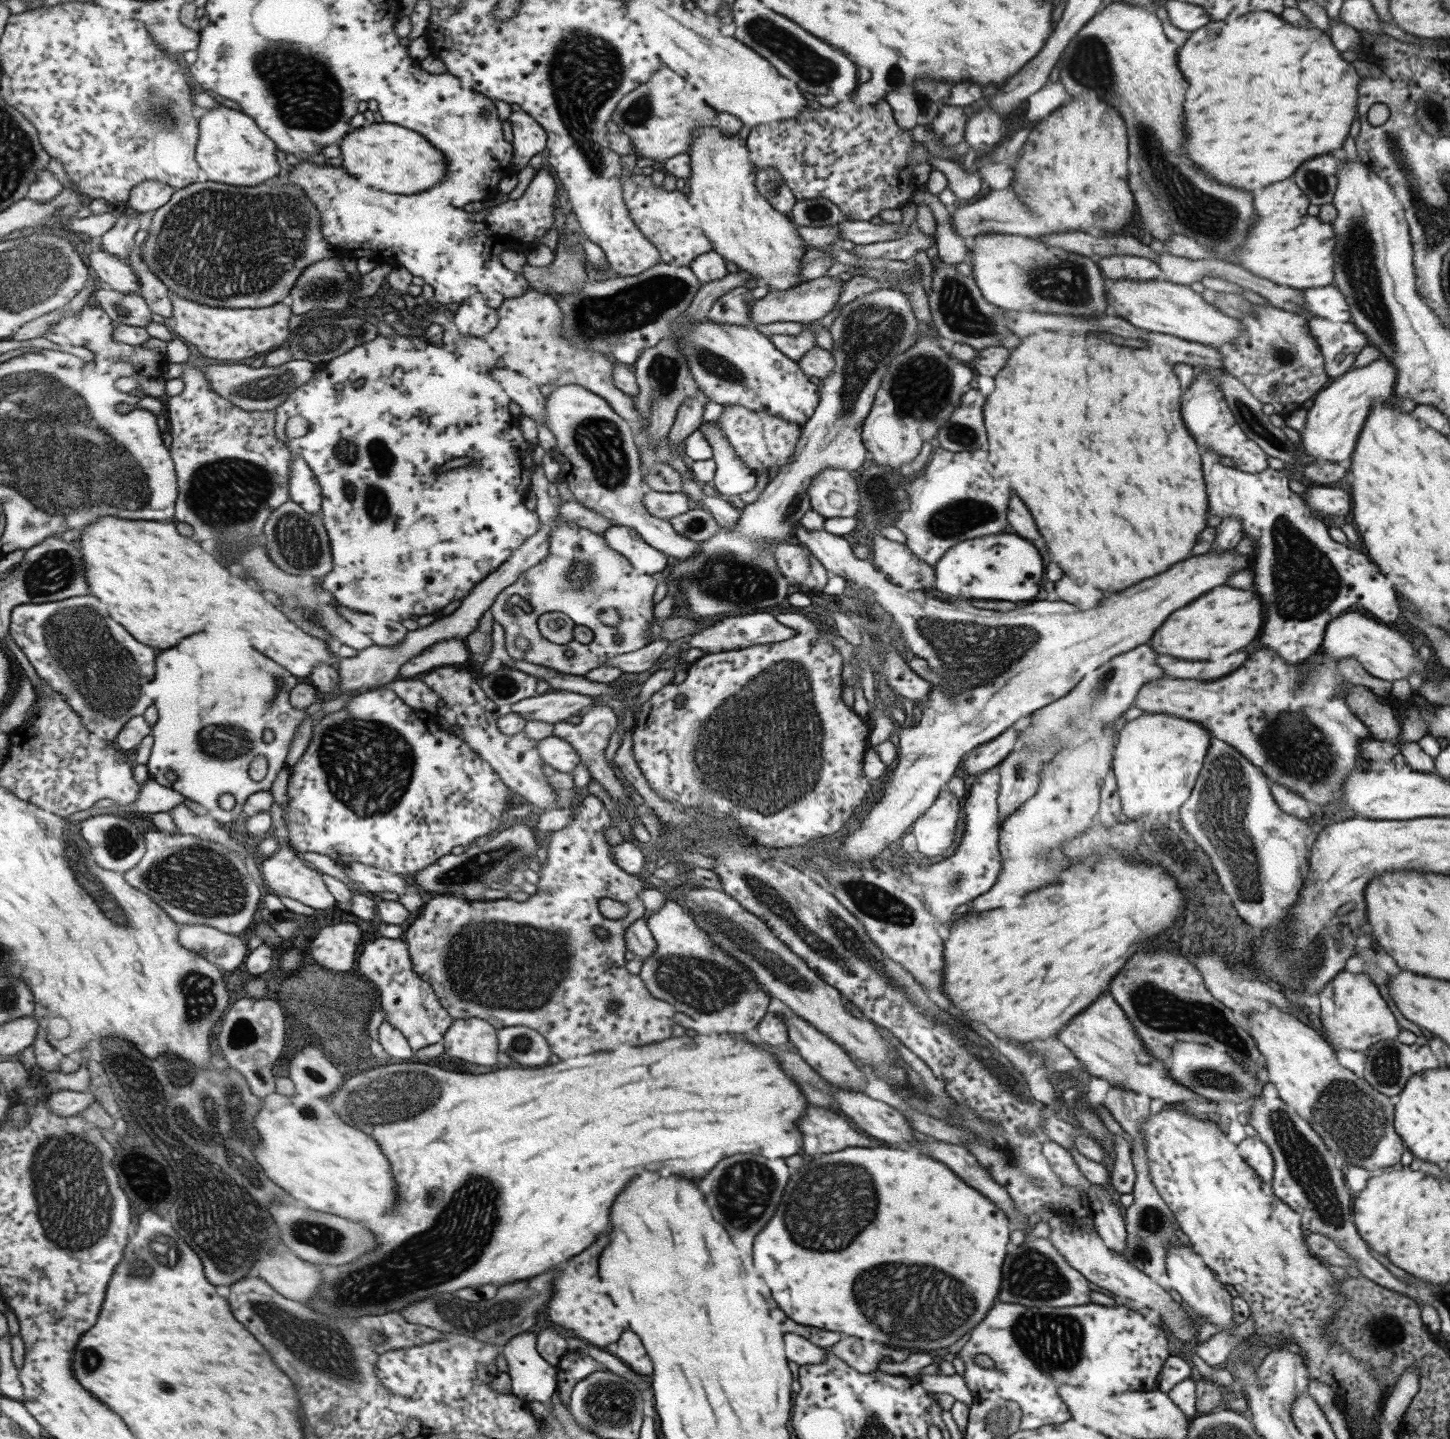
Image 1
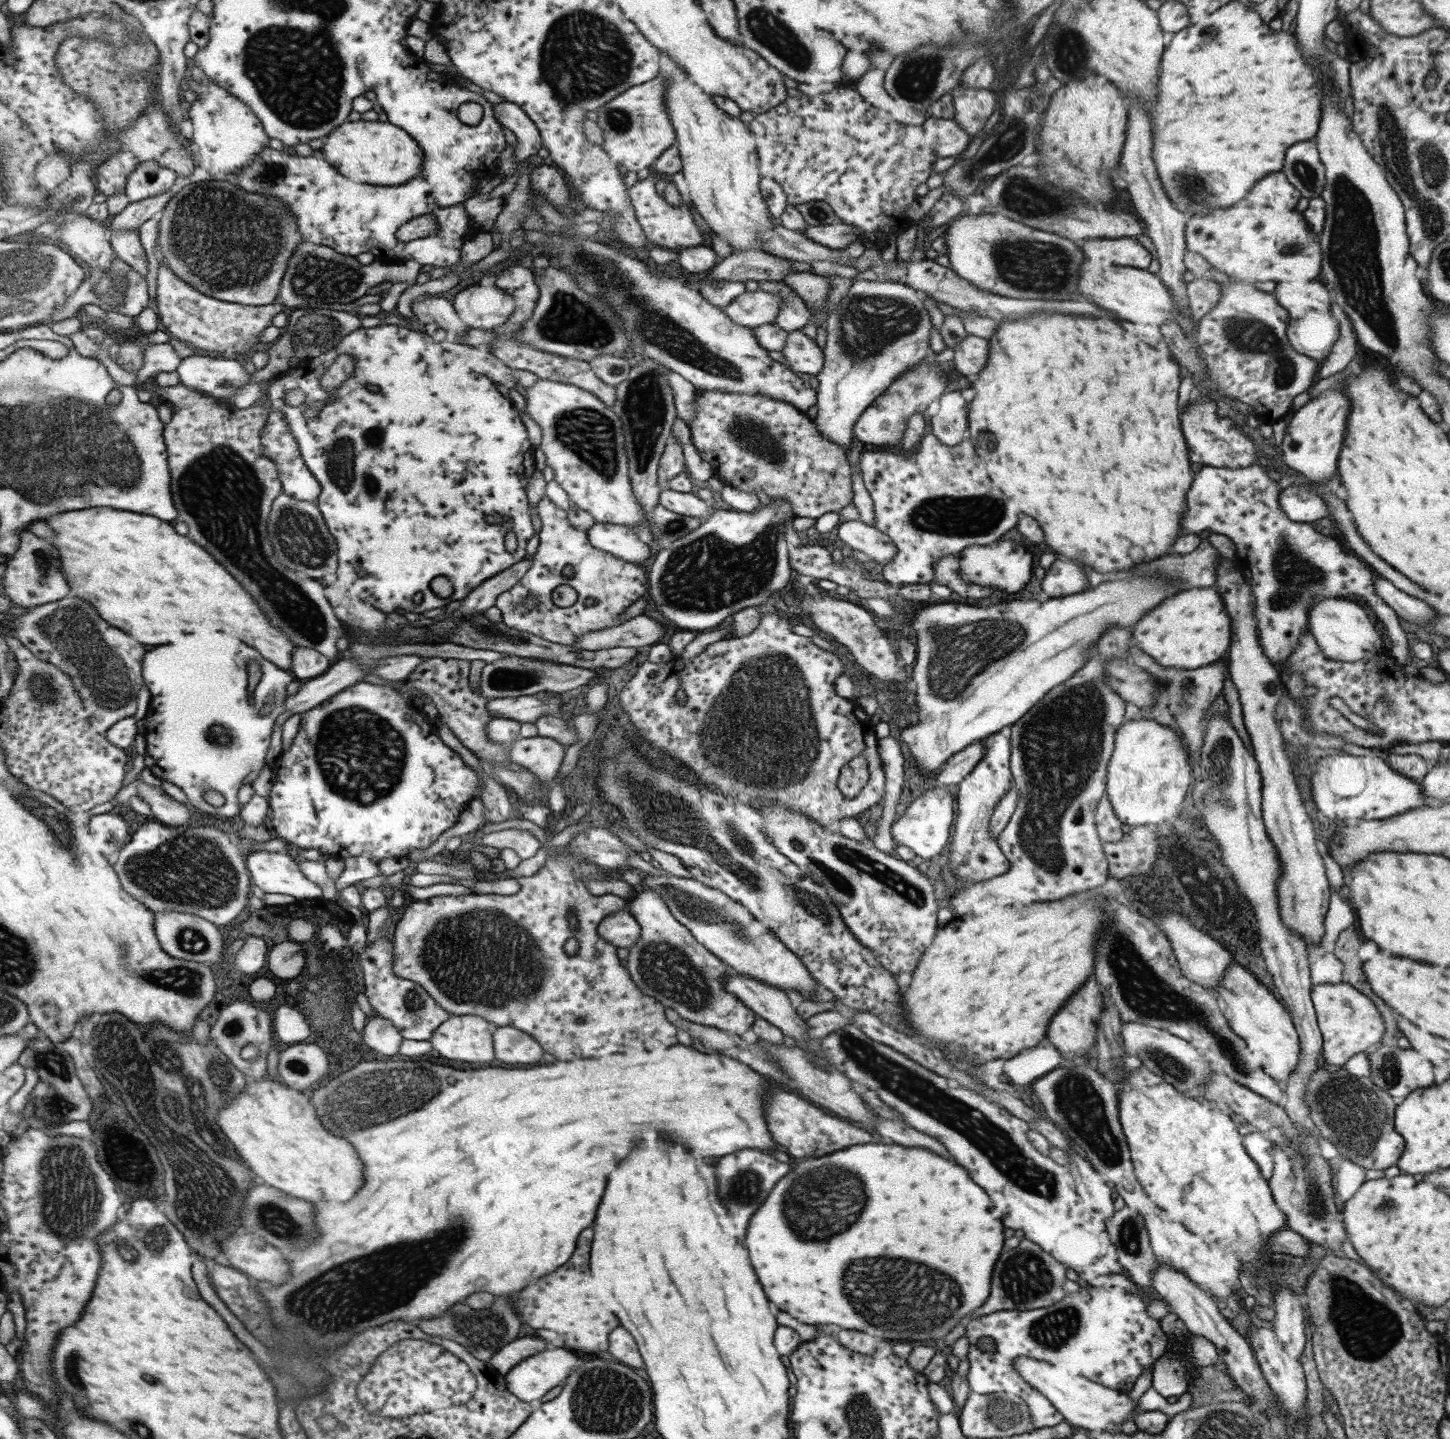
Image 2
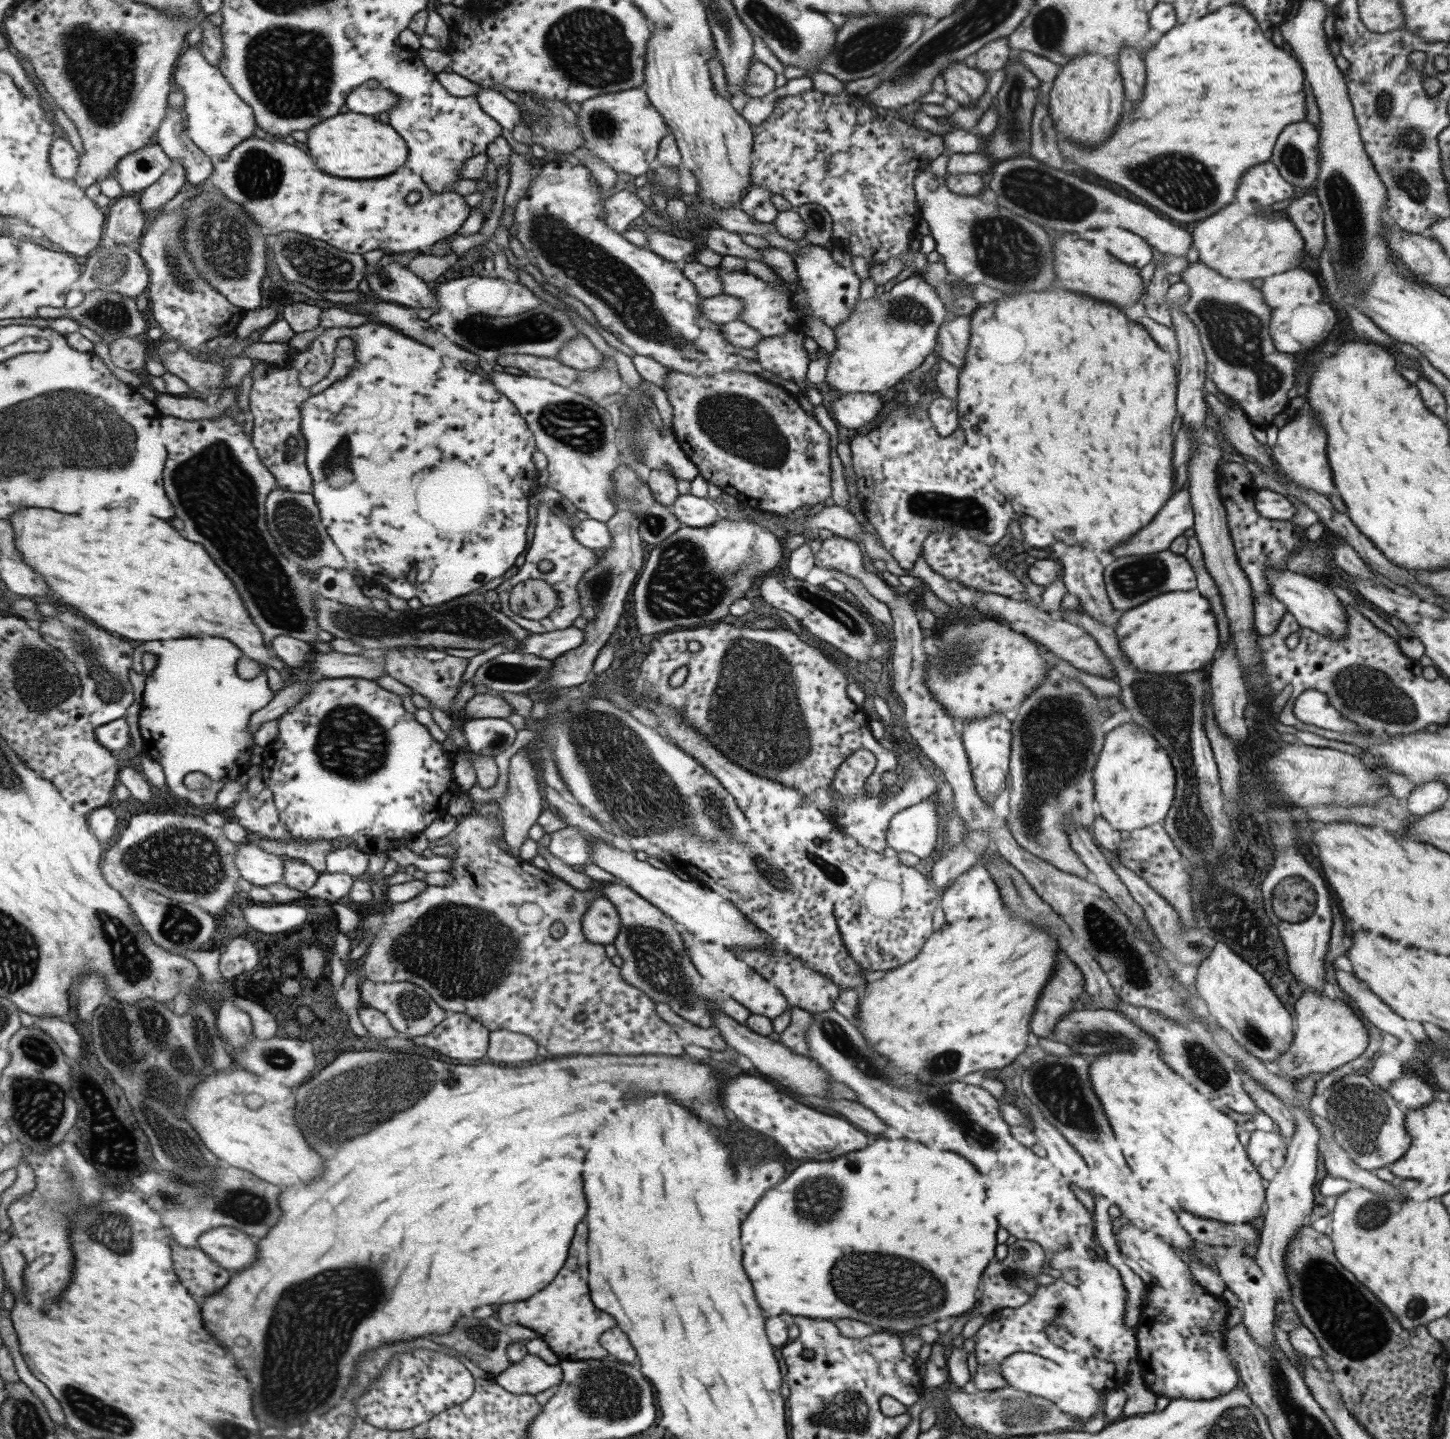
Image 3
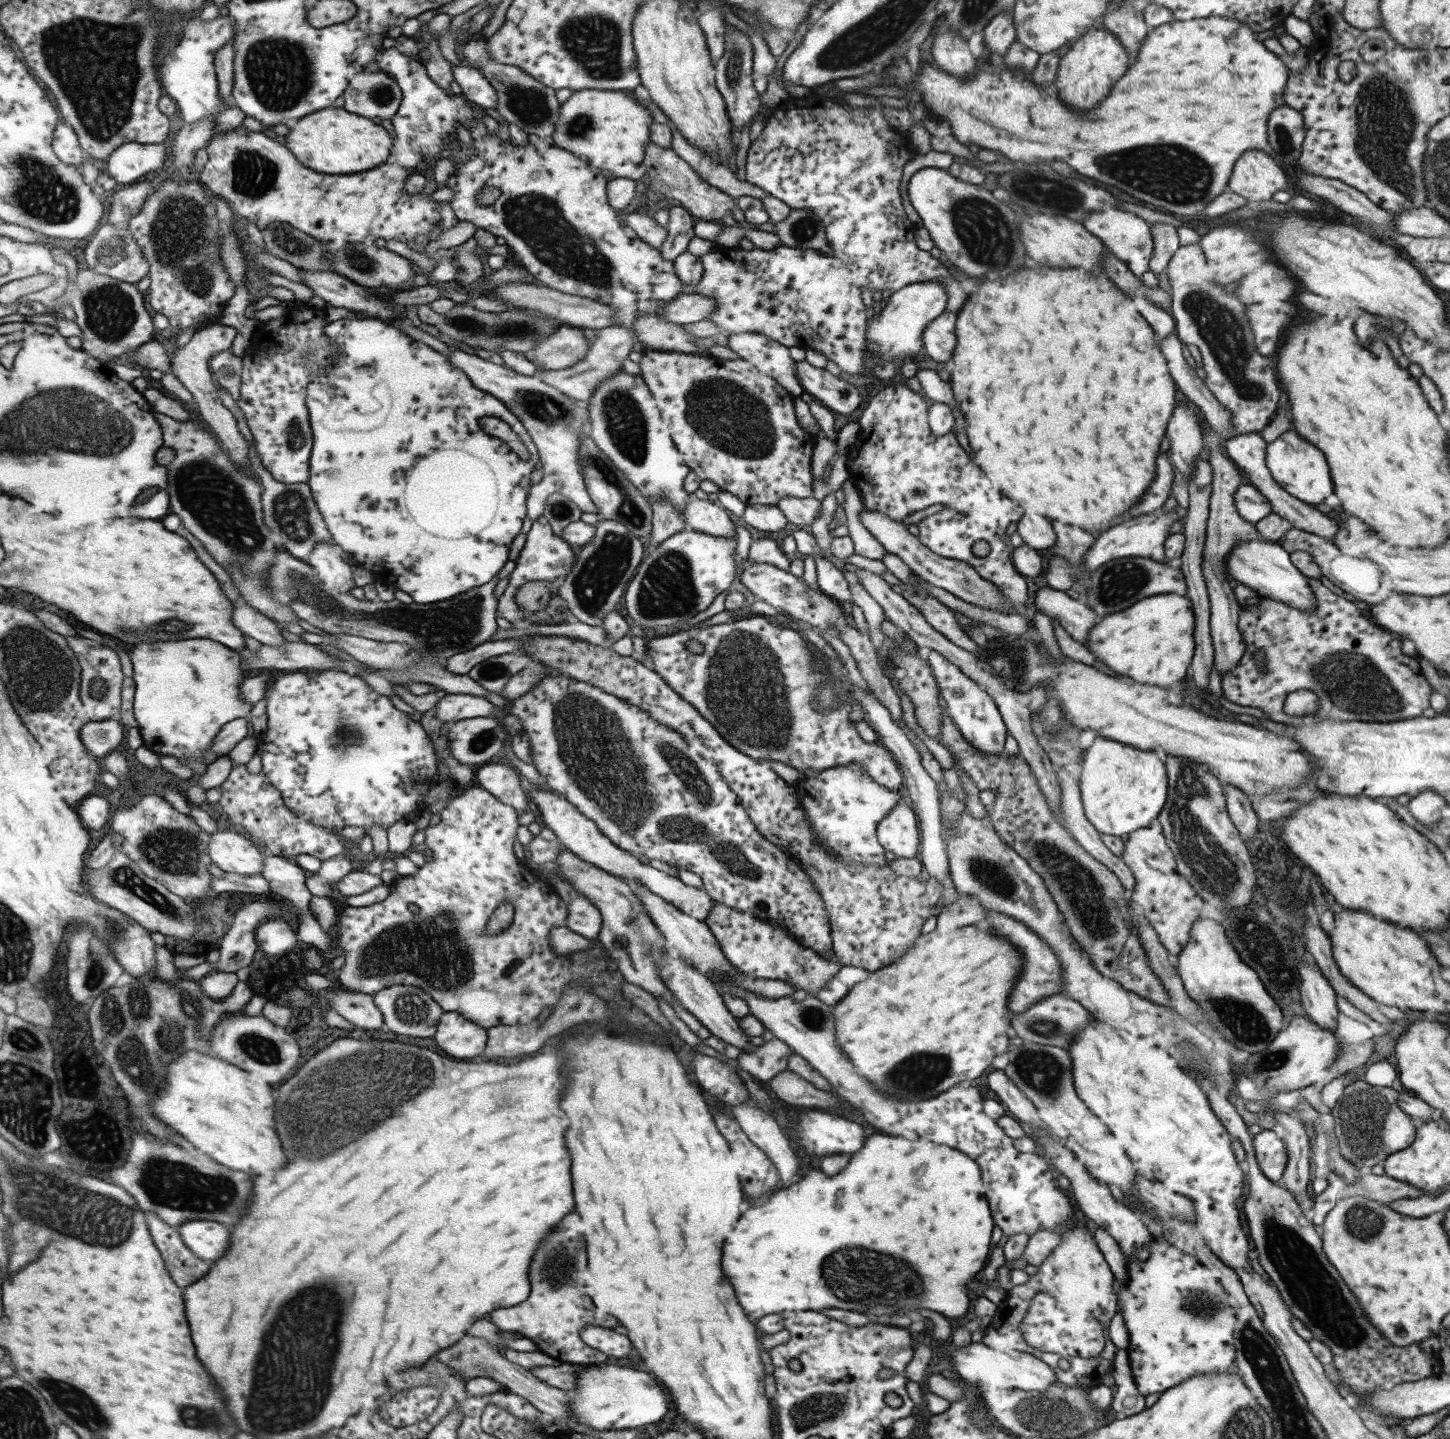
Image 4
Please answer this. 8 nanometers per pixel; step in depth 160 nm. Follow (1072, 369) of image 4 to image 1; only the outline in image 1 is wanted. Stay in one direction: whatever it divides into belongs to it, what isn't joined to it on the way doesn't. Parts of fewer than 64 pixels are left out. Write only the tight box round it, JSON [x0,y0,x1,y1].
[981,330,1208,592]

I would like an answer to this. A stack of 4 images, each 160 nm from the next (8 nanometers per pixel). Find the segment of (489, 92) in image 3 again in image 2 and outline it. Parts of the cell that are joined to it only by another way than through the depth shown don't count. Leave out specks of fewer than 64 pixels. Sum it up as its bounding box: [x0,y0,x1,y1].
[494,101,544,164]

